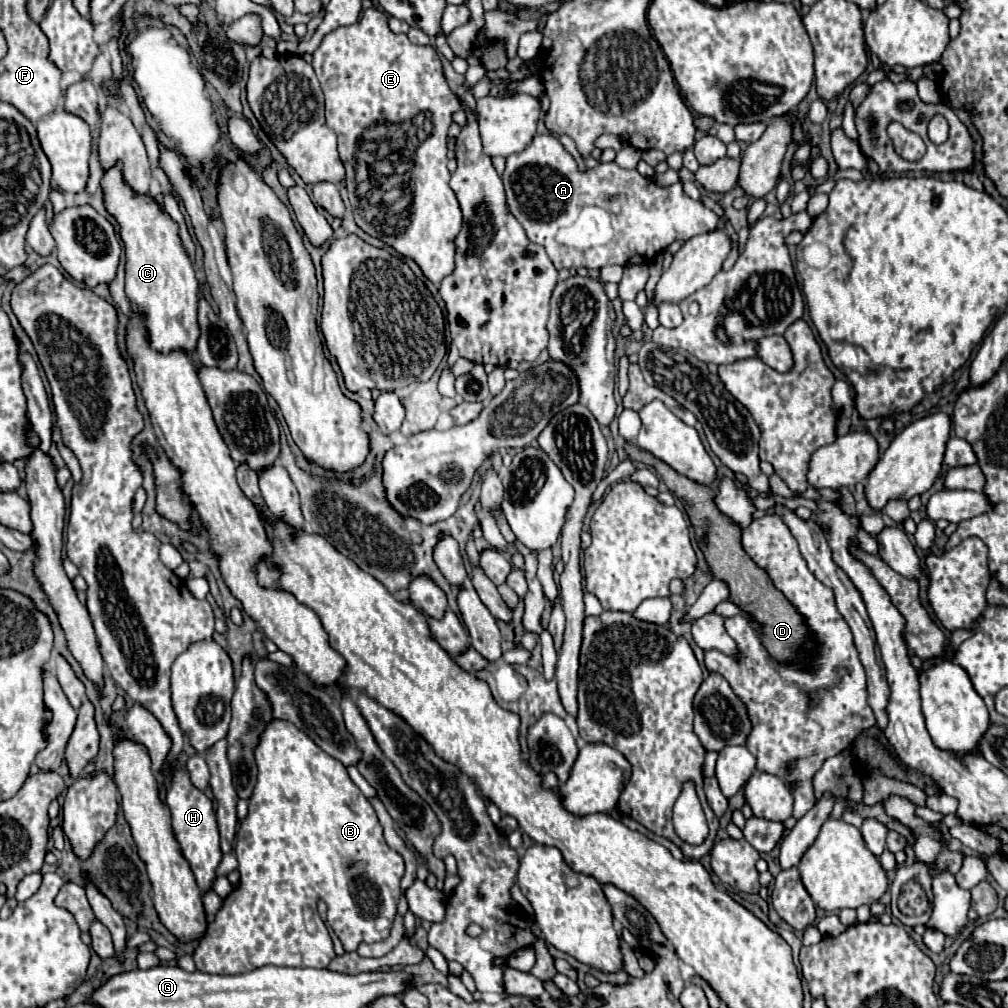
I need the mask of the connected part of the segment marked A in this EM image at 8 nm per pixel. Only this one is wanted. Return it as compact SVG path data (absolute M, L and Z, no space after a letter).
M536 134L526 150L508 156L502 180L512 216L522 224L526 236L534 244L546 248L552 264L558 270L580 266L598 270L610 264L652 264L652 260L674 240L688 240L696 234L710 232L718 226L720 220L718 214L706 208L702 202L696 202L686 196L680 182L662 188L654 180L640 176L638 170L624 170L616 162L602 162L588 172L580 172L576 160L552 134Z

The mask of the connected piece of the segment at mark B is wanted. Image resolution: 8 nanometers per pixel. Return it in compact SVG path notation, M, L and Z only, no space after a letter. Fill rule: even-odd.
M286 720L270 722L270 726L266 726L266 730L262 732L262 738L258 740L258 746L254 750L254 758L256 758L256 766L258 766L258 784L254 788L254 794L250 798L250 802L248 802L248 816L246 816L246 820L240 822L240 830L236 834L236 848L234 848L238 864L240 864L238 866L240 884L236 888L236 894L232 892L224 900L222 908L216 912L214 924L210 924L208 932L204 932L204 936L200 938L200 944L192 954L192 958L196 962L196 968L200 972L208 972L208 974L242 974L242 972L250 972L250 970L256 970L256 968L266 966L266 964L272 964L272 966L298 966L298 968L326 968L328 962L336 954L334 954L334 948L332 948L330 934L328 934L326 926L322 924L322 920L320 920L320 916L316 912L316 902L318 900L324 900L328 904L328 922L330 922L334 934L340 938L346 952L354 952L360 942L370 944L370 942L384 940L388 936L388 932L390 932L390 926L392 926L392 920L394 920L394 914L396 914L396 904L400 900L400 878L404 874L404 860L396 850L392 850L384 842L382 826L380 826L380 822L376 818L376 812L374 812L370 800L350 780L344 764L338 762L336 758L330 758L320 746L316 746L292 722L286 722Z

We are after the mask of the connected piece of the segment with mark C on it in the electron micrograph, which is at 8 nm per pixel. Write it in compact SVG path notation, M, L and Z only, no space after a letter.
M116 162L110 170L104 170L100 184L104 190L104 206L108 214L116 218L120 226L120 240L124 242L126 296L132 310L146 314L152 348L158 352L170 352L174 348L194 352L200 334L196 320L200 290L188 252L178 236L178 224L158 202L148 200L144 194L134 194L134 190L126 186L120 162Z

